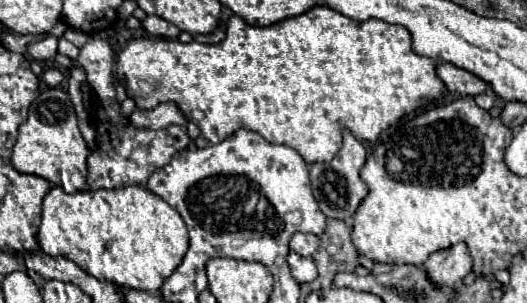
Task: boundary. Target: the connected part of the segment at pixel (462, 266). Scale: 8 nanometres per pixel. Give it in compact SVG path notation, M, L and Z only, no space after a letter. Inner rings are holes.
M456 243L448 249L440 249L424 263L428 277L440 287L454 287L472 271L472 257L464 243Z

